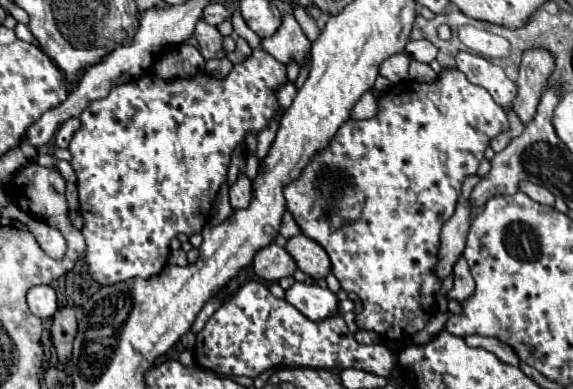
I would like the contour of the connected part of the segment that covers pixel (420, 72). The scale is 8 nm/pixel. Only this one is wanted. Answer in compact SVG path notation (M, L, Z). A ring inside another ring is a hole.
M412 60L410 62L410 80L416 80L416 82L434 82L436 80L436 72L428 64Z

